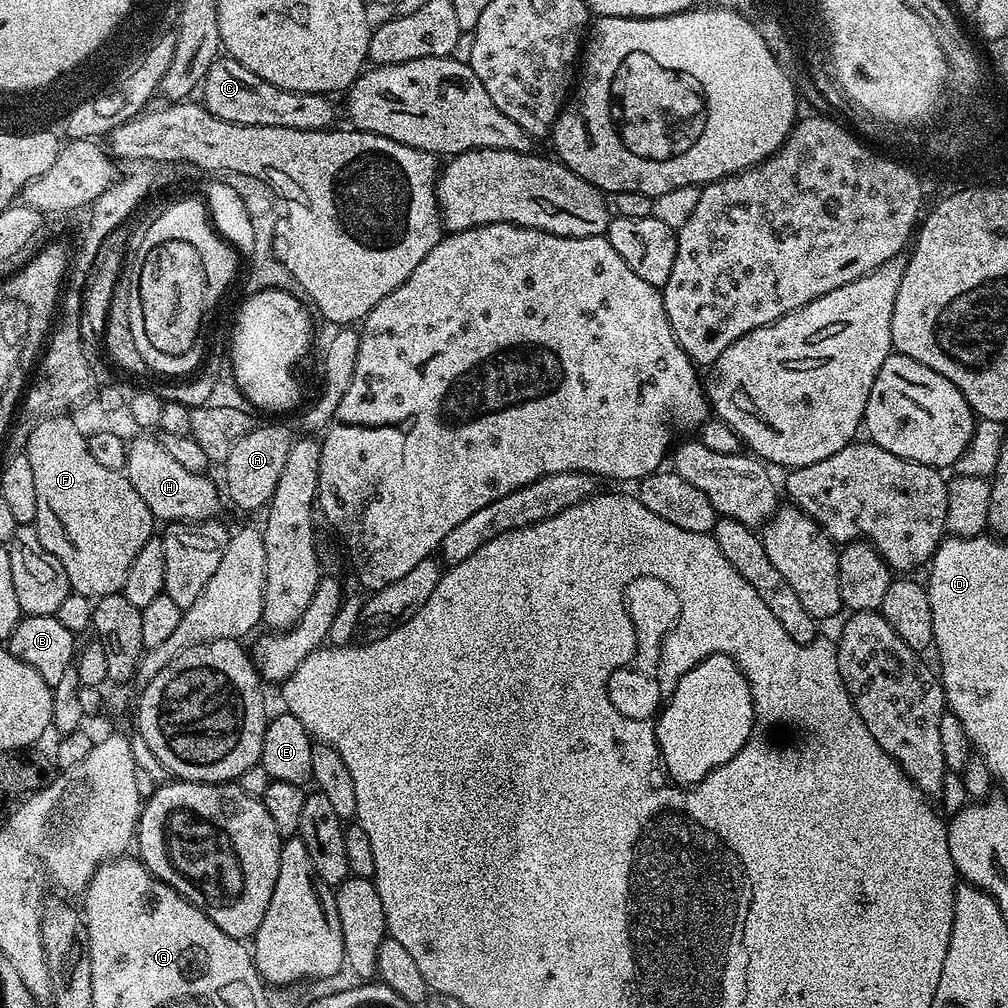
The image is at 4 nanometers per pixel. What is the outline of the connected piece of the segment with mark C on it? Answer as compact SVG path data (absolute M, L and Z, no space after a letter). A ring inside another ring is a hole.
M217 58L209 66L202 83L202 105L210 114L226 122L246 126L274 126L293 128L303 132L323 132L331 129L336 120L336 108L327 95L319 92L291 92L282 90L246 70L242 62L231 58Z

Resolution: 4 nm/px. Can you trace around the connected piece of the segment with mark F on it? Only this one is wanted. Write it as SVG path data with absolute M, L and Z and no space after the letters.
M71 415L46 418L34 426L28 439L26 455L34 469L34 491L38 498L34 527L44 551L54 554L54 558L62 562L62 570L66 570L72 591L99 598L123 589L130 562L134 562L134 558L138 558L138 550L153 539L154 517L150 506L142 502L138 490L134 490L123 471L115 472L110 470L110 466L102 466L95 461L94 454L90 454L88 449L88 436L80 433L79 426L72 420L75 419Z

